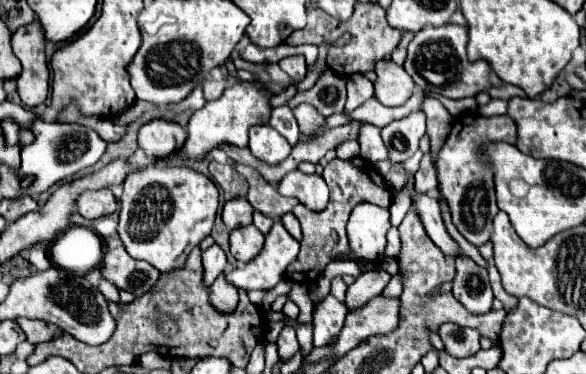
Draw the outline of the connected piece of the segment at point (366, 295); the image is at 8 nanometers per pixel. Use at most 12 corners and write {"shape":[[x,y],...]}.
{"shape":[[377,265],[347,287],[349,311],[367,305],[389,283]]}

